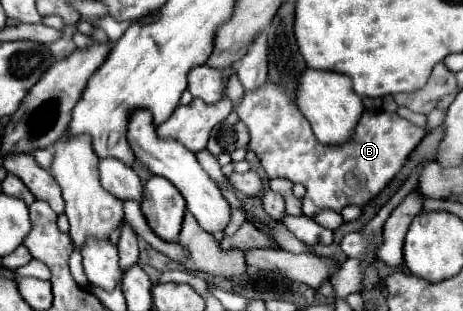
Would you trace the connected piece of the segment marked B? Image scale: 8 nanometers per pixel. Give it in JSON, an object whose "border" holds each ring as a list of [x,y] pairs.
{"border":[[[265,80],[261,88],[245,92],[241,102],[235,104],[235,112],[251,132],[249,148],[255,152],[267,178],[287,178],[291,182],[305,184],[307,192],[301,198],[305,216],[313,216],[321,208],[339,212],[347,204],[373,200],[403,168],[411,152],[425,136],[423,128],[411,124],[399,114],[365,110],[351,140],[335,146],[321,144],[289,94],[269,80]]]}

